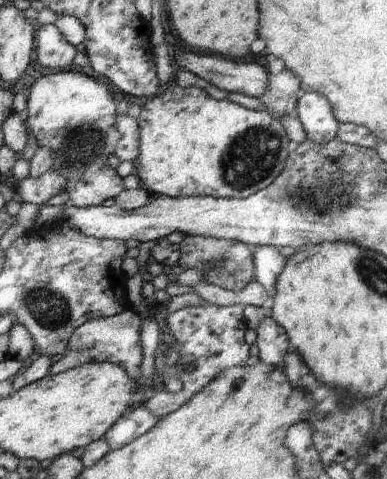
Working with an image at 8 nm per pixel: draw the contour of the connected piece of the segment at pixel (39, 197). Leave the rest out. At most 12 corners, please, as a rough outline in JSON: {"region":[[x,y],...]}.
{"region":[[50,170],[20,180],[16,197],[46,205],[67,191],[68,179]]}

